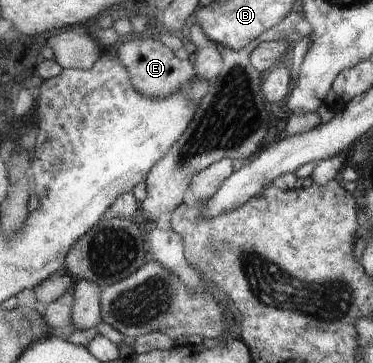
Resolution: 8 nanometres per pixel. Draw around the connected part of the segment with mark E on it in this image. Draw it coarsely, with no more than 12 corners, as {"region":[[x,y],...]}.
{"region":[[157,35],[112,50],[145,96],[173,96],[198,78]]}

